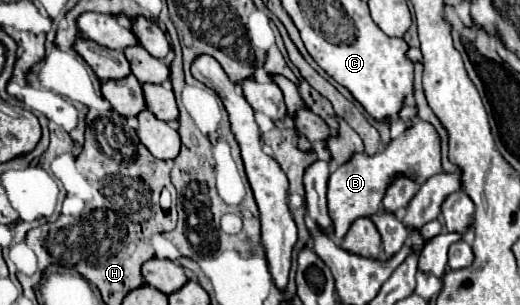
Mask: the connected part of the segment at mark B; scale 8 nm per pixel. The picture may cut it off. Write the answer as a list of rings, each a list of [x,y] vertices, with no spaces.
[[[413,118],[410,122],[393,120],[390,123],[390,145],[372,157],[364,153],[356,153],[348,163],[340,165],[334,173],[330,173],[328,181],[328,213],[334,221],[334,239],[340,243],[350,229],[350,223],[360,217],[372,217],[380,213],[382,199],[390,187],[390,183],[398,175],[406,175],[414,179],[416,185],[426,183],[432,175],[442,171],[440,165],[440,139],[434,127],[420,118]]]

